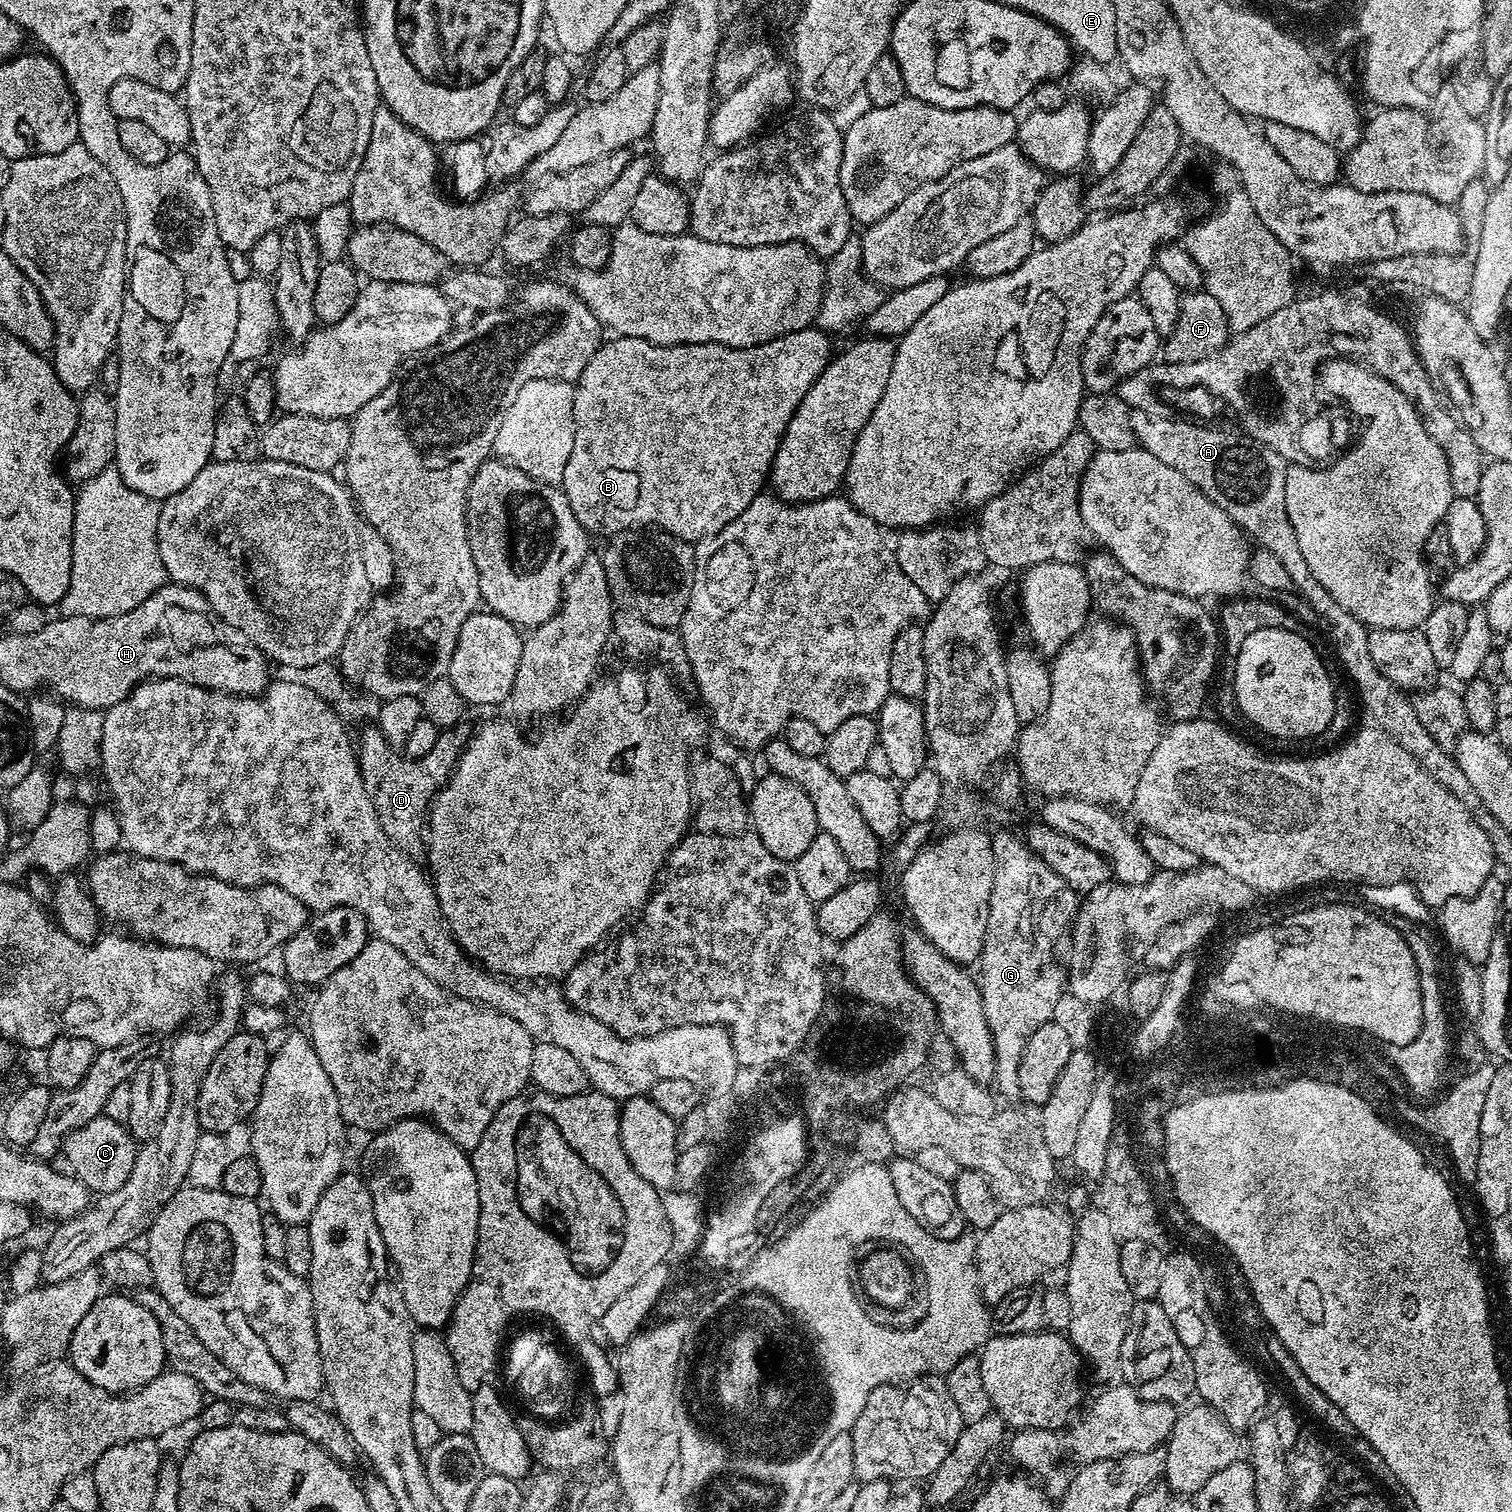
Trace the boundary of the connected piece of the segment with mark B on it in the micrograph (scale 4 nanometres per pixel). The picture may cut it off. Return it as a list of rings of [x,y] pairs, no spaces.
[[[809,326],[797,332],[776,337],[764,344],[750,348],[729,348],[722,344],[651,344],[642,338],[616,336],[608,338],[596,349],[594,358],[586,362],[586,370],[582,370],[580,379],[574,384],[574,450],[570,450],[570,458],[566,462],[562,491],[570,510],[577,522],[589,534],[611,538],[617,532],[629,530],[659,530],[679,540],[695,542],[705,540],[708,536],[718,534],[756,496],[761,495],[766,477],[772,471],[772,459],[784,437],[786,426],[806,390],[824,372],[829,360],[833,359],[833,337],[819,326]]]

